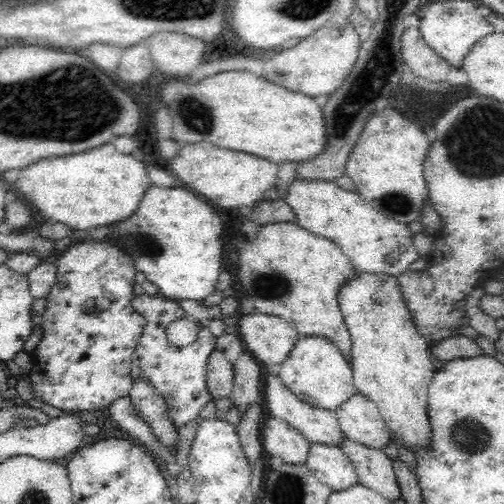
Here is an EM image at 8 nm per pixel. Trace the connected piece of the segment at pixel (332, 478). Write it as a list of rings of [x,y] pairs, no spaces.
[[[310,443],[305,465],[332,491],[358,483],[354,467],[339,445]]]

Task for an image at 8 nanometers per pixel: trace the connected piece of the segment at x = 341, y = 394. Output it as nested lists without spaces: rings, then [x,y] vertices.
[[[299,336],[289,355],[278,365],[278,376],[294,395],[314,407],[336,410],[357,393],[353,370],[336,343],[322,336]]]

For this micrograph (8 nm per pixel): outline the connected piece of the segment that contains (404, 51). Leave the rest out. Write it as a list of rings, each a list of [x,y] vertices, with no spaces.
[[[410,27],[403,32],[401,38],[401,56],[416,77],[430,82],[446,82],[448,84],[451,65],[422,41],[418,27]]]

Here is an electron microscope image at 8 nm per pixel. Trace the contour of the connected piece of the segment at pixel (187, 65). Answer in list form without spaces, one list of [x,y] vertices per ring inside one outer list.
[[[158,32],[148,38],[148,46],[158,70],[168,76],[190,74],[204,56],[204,42],[182,32]]]

